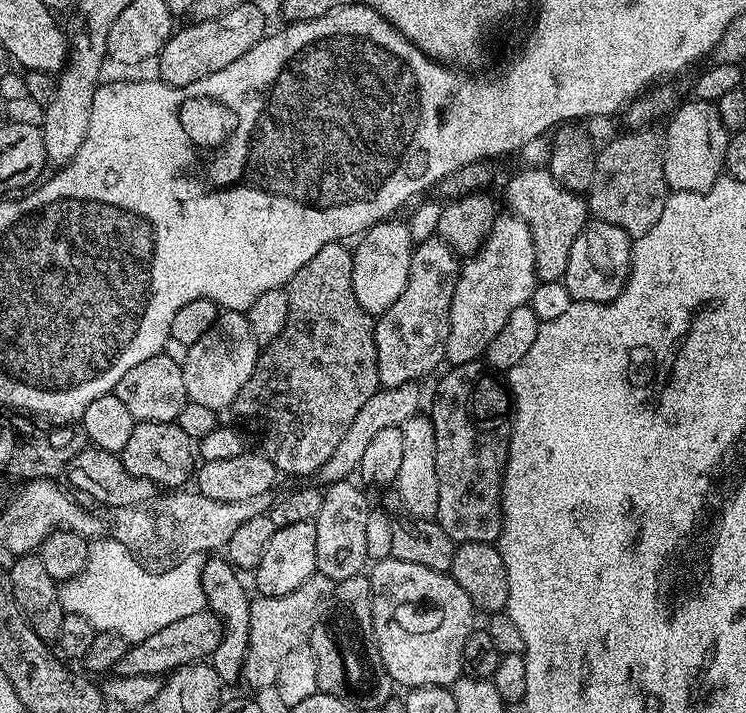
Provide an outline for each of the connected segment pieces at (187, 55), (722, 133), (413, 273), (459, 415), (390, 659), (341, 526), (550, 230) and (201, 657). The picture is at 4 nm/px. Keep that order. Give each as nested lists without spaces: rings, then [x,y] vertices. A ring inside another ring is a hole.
[[[247,2],[221,14],[218,18],[206,21],[188,22],[185,28],[177,27],[166,46],[160,51],[159,79],[165,84],[181,88],[190,86],[190,82],[198,82],[198,78],[206,78],[210,74],[218,74],[230,62],[235,62],[246,54],[256,43],[264,39],[264,12],[253,2]]]
[[[688,98],[688,101],[671,113],[668,129],[663,129],[664,173],[672,192],[704,192],[721,179],[724,172],[726,146],[730,133],[722,126],[715,104]]]
[[[439,238],[421,240],[412,249],[410,278],[398,302],[375,321],[374,346],[378,350],[378,378],[386,388],[416,384],[445,359],[448,311],[460,277],[461,261]]]
[[[471,360],[447,370],[449,372],[436,388],[436,397],[430,409],[434,450],[438,458],[438,510],[435,521],[457,545],[470,542],[496,544],[502,523],[500,491],[504,481],[504,463],[508,461],[508,435],[512,433],[512,398],[505,381],[487,363]]]
[[[378,560],[368,576],[372,591],[372,625],[382,666],[393,685],[401,689],[440,686],[447,688],[460,679],[462,646],[474,631],[474,609],[466,590],[446,572],[402,562]]]
[[[346,479],[327,485],[323,489],[322,510],[318,510],[314,521],[318,534],[317,573],[337,582],[357,575],[363,569],[360,567],[363,566],[364,560],[369,559],[366,550],[366,518],[370,505],[364,497],[365,489],[359,483],[352,483],[351,479]]]
[[[544,166],[522,169],[505,186],[504,196],[508,199],[507,211],[526,222],[532,235],[537,281],[563,280],[566,262],[570,258],[570,246],[574,246],[574,238],[578,238],[590,220],[587,199],[579,192],[571,192],[562,187]]]
[[[211,610],[178,618],[178,622],[170,622],[170,626],[150,634],[150,638],[142,638],[131,645],[128,652],[122,654],[122,659],[116,663],[115,675],[163,677],[187,664],[207,661],[214,654],[214,650],[218,650],[218,642],[222,640],[223,633],[223,620]]]

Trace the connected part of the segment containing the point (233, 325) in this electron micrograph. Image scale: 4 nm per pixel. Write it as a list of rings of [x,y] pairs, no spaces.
[[[221,311],[202,338],[188,346],[183,366],[189,401],[208,406],[216,413],[222,408],[231,409],[242,386],[250,382],[250,374],[254,374],[261,351],[261,345],[256,343],[250,330],[247,315],[242,312]]]

